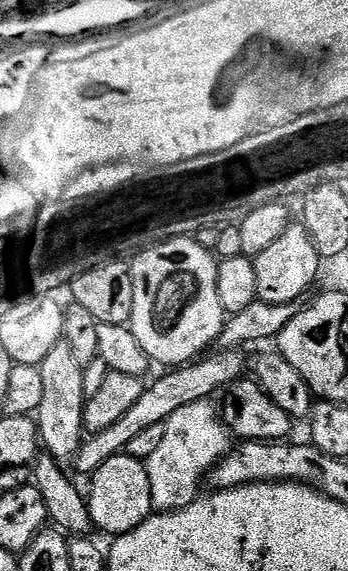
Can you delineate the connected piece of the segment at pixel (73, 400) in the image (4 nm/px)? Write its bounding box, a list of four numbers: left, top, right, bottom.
[35,343,85,462]

